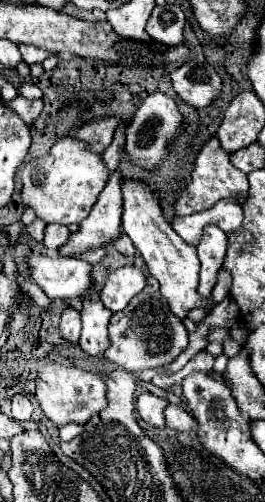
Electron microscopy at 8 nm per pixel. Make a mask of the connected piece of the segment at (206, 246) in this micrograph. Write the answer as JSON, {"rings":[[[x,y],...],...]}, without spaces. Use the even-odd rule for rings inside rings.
{"rings":[[[205,226],[205,234],[197,246],[197,256],[201,260],[199,272],[199,294],[209,300],[211,290],[217,280],[217,272],[225,258],[227,250],[227,236],[217,226]]]}

